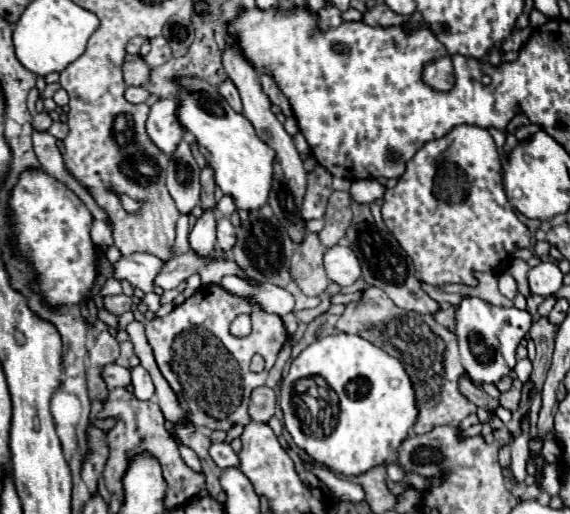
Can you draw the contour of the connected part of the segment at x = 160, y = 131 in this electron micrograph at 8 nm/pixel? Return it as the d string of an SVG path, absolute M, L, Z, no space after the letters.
M163 98L151 106L151 114L147 118L147 134L167 156L175 152L185 134L185 128L181 128L181 122L177 120L177 108L177 98Z

